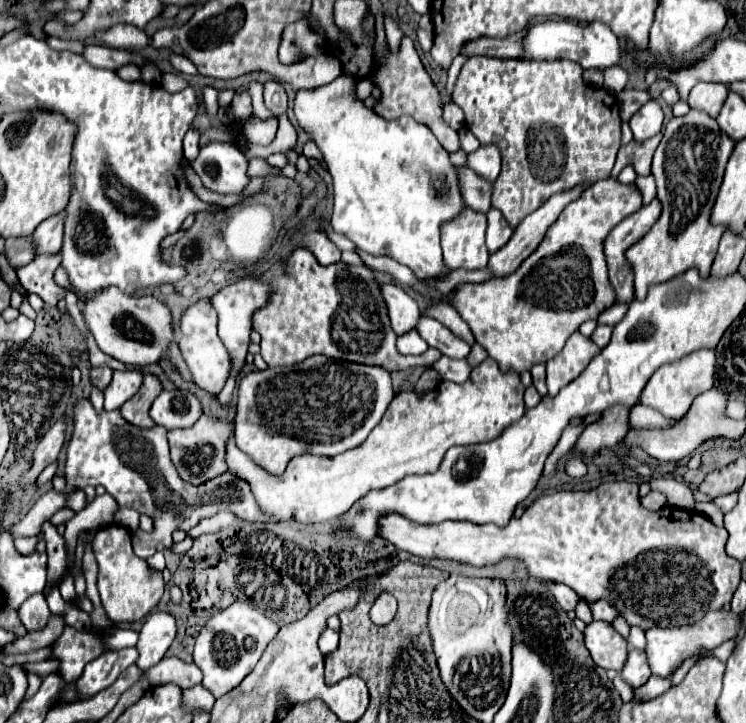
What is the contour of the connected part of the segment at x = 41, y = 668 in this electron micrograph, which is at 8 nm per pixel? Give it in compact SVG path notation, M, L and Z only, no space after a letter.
M52 659L37 663L28 663L24 665L24 668L26 669L28 674L37 673L44 677L47 674L56 671L58 665L58 661L56 661L56 659Z

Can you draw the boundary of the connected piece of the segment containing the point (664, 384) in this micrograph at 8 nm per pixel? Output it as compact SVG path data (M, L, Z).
M700 349L696 353L690 353L682 359L678 359L678 361L666 363L646 383L646 387L640 395L640 403L660 411L668 419L680 419L690 409L692 401L700 393L712 389L714 369L716 369L716 349Z

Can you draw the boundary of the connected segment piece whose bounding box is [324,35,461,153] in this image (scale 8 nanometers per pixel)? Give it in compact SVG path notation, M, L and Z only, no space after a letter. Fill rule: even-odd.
M408 35L402 37L400 49L398 49L398 51L392 51L392 49L390 49L388 55L386 55L386 59L384 59L382 63L378 63L376 69L374 69L374 65L372 65L366 57L362 57L362 55L360 55L360 59L358 59L356 63L352 63L352 61L346 59L346 65L344 65L344 47L338 49L336 43L338 43L338 41L326 41L324 51L340 61L342 73L346 73L346 75L350 75L350 73L360 75L360 77L354 79L356 83L362 81L362 79L370 79L370 81L374 83L374 87L380 89L382 95L380 95L380 99L376 101L376 105L372 107L372 111L374 111L376 115L380 115L380 117L384 117L384 119L398 119L402 113L408 113L408 115L412 115L416 121L420 121L422 125L428 125L439 143L448 153L456 152L461 148L458 132L452 129L446 121L442 119L442 99L440 99L440 93L438 93L436 85L432 83L430 75L426 73L422 61L420 61L420 57L418 57L418 53L416 53L416 49L414 49L414 43L412 43L412 39L410 39Z

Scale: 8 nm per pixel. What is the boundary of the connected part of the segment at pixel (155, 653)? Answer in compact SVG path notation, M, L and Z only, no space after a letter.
M162 611L148 615L136 643L138 649L136 667L142 671L154 667L166 655L174 637L176 637L176 621L172 615Z

